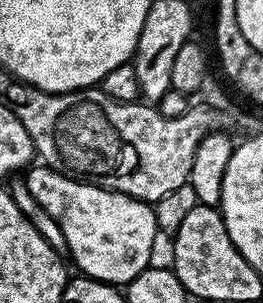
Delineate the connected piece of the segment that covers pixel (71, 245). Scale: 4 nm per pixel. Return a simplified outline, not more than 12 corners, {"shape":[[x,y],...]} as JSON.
{"shape":[[43,163],[30,195],[85,277],[127,286],[152,263],[156,210]]}

